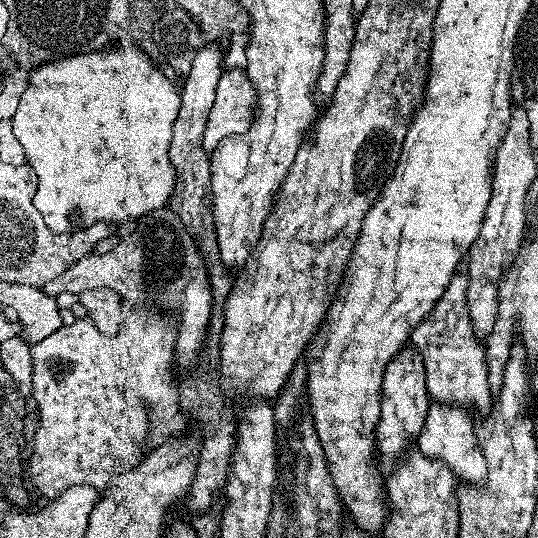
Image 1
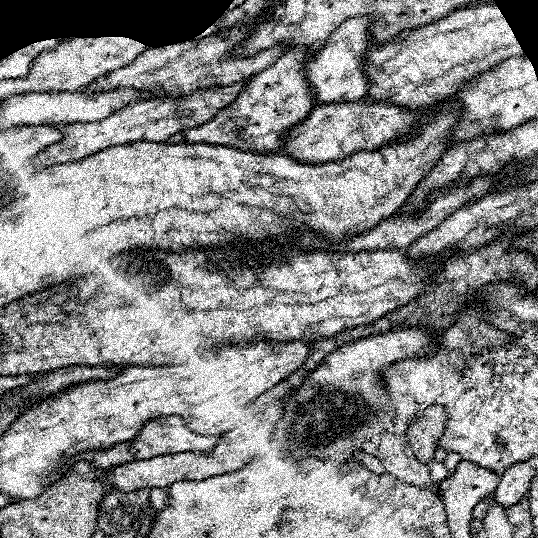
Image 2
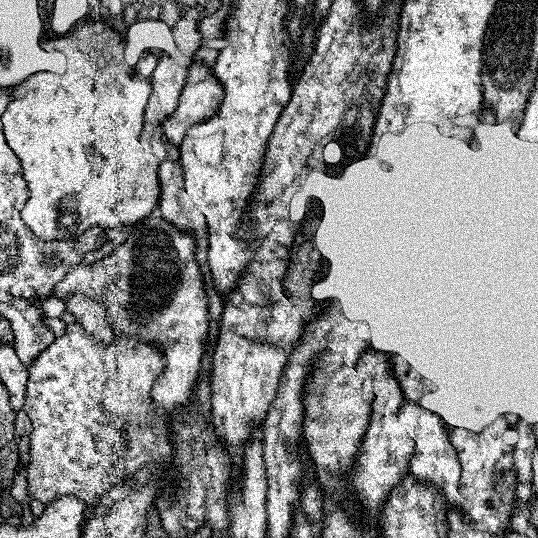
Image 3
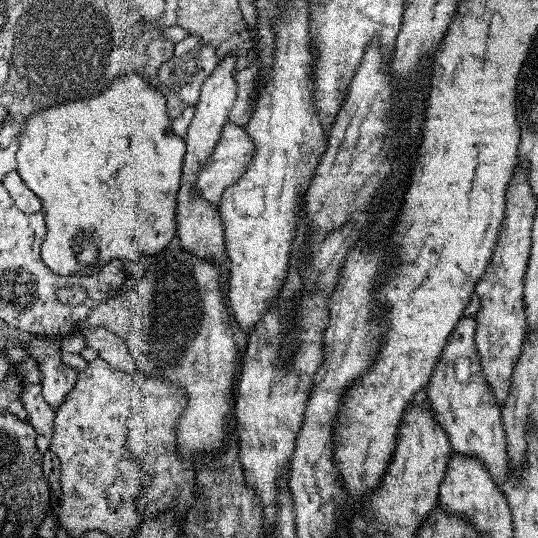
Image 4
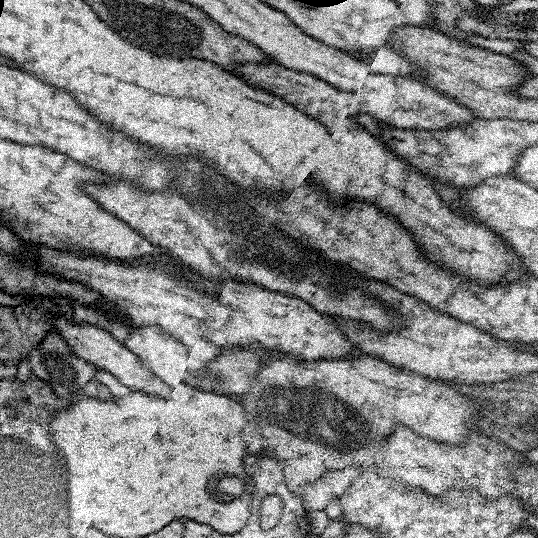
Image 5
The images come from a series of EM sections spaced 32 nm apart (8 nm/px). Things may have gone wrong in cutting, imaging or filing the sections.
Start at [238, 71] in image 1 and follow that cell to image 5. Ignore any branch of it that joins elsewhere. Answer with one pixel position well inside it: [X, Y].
[165, 356]

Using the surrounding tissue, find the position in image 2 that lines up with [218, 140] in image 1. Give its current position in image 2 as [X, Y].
[198, 435]

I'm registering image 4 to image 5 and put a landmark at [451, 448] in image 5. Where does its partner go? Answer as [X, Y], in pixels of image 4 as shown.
[171, 457]

